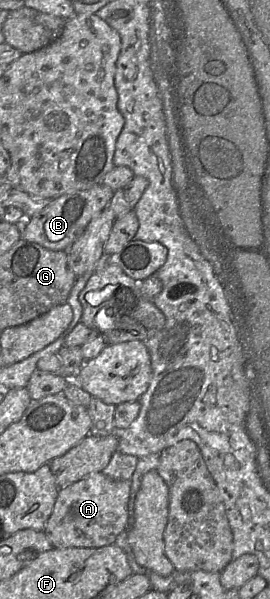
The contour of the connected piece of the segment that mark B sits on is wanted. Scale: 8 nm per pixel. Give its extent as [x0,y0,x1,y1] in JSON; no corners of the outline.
[23,183,114,251]

